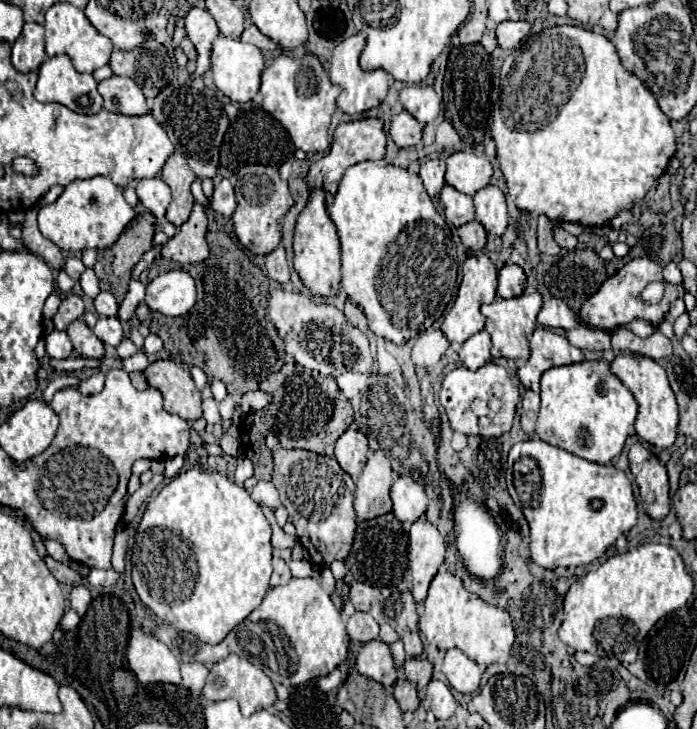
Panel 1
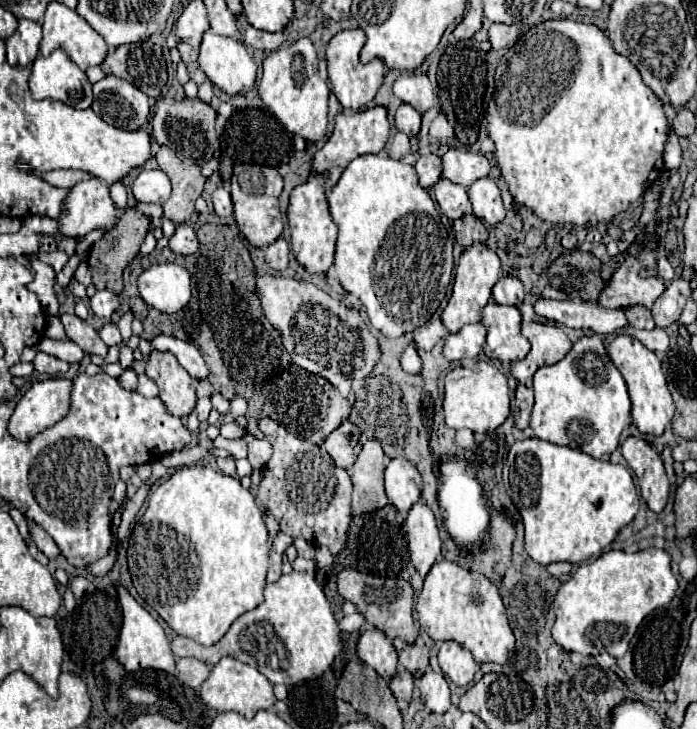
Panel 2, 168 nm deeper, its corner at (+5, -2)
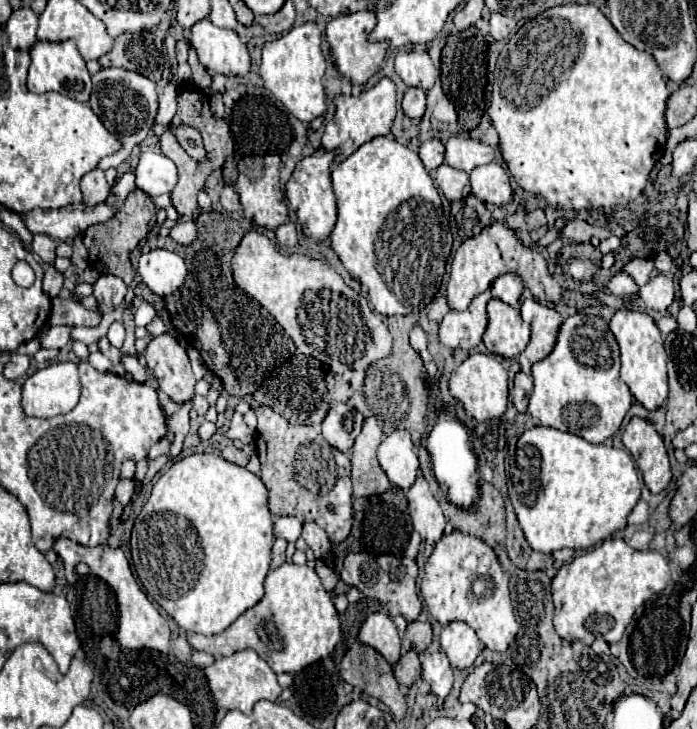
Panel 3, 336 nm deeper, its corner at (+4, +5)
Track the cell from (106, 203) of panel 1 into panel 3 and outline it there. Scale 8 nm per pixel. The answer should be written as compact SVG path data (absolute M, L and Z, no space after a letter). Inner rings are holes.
M94 168L82 176L82 194L86 204L104 202L108 196L108 182L104 178L104 170Z

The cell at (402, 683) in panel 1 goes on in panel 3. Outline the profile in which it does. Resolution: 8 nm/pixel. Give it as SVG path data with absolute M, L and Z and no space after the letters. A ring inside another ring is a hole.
M414 650L406 652L396 664L394 664L394 676L400 684L404 686L412 686L416 682L416 678L420 678L420 660L418 654Z

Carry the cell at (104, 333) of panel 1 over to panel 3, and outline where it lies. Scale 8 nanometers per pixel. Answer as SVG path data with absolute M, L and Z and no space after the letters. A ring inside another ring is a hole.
M114 322L112 326L110 326L110 330L108 330L108 340L110 340L110 344L112 346L116 346L116 348L122 348L122 344L124 344L124 326L120 324L120 322Z

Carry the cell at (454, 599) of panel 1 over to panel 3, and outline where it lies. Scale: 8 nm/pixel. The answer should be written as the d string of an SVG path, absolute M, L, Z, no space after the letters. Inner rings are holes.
M460 530L444 534L436 542L434 552L424 566L420 592L438 622L448 624L452 620L460 620L470 624L484 646L490 650L504 652L516 638L518 622L510 600L508 578L492 546L488 546L478 536L462 534Z

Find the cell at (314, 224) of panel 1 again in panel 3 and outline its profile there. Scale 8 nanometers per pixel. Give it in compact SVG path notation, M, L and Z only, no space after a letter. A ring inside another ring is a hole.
M320 148L312 156L302 158L286 182L290 208L296 210L304 234L314 242L326 242L336 224L336 196L332 190L331 165L338 153L338 149L327 152Z

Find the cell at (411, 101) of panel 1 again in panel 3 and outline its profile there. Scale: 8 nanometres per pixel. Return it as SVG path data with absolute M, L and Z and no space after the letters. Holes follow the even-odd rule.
M400 50L396 54L396 72L408 86L430 90L438 78L428 52L422 50Z

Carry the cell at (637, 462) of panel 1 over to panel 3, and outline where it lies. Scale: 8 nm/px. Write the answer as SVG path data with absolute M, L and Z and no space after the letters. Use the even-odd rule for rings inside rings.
M634 416L622 434L622 442L634 456L650 492L662 492L672 478L662 436L648 420Z

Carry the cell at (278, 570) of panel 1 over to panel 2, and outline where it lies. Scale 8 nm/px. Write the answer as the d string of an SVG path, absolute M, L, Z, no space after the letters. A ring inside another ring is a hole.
M271 553L267 583L275 583L279 577L281 577L281 555L279 553Z

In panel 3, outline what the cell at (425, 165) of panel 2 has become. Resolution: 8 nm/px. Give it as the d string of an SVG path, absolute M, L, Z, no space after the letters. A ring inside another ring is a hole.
M432 138L420 146L420 160L424 162L424 168L432 172L444 162L444 144L438 138Z

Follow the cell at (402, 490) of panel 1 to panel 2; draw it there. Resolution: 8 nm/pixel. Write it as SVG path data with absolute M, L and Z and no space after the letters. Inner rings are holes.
M391 459L385 469L385 493L389 503L399 511L407 513L415 503L421 501L423 481L419 471L407 459Z

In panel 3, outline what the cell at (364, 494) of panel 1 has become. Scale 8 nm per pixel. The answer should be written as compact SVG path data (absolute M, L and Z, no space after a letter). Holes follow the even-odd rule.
M370 416L362 424L362 432L354 440L349 451L353 497L374 496L392 488L388 476L376 460L376 448L380 446L384 432L378 426L376 416Z

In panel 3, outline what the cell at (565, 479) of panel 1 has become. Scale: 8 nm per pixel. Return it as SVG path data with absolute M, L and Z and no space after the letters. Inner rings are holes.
M534 426L526 430L516 444L516 466L508 472L508 496L518 516L524 536L532 550L550 554L560 548L586 550L618 530L624 530L628 514L640 498L640 480L636 464L626 450L618 450L608 444L592 444L584 438L560 432L556 428Z

